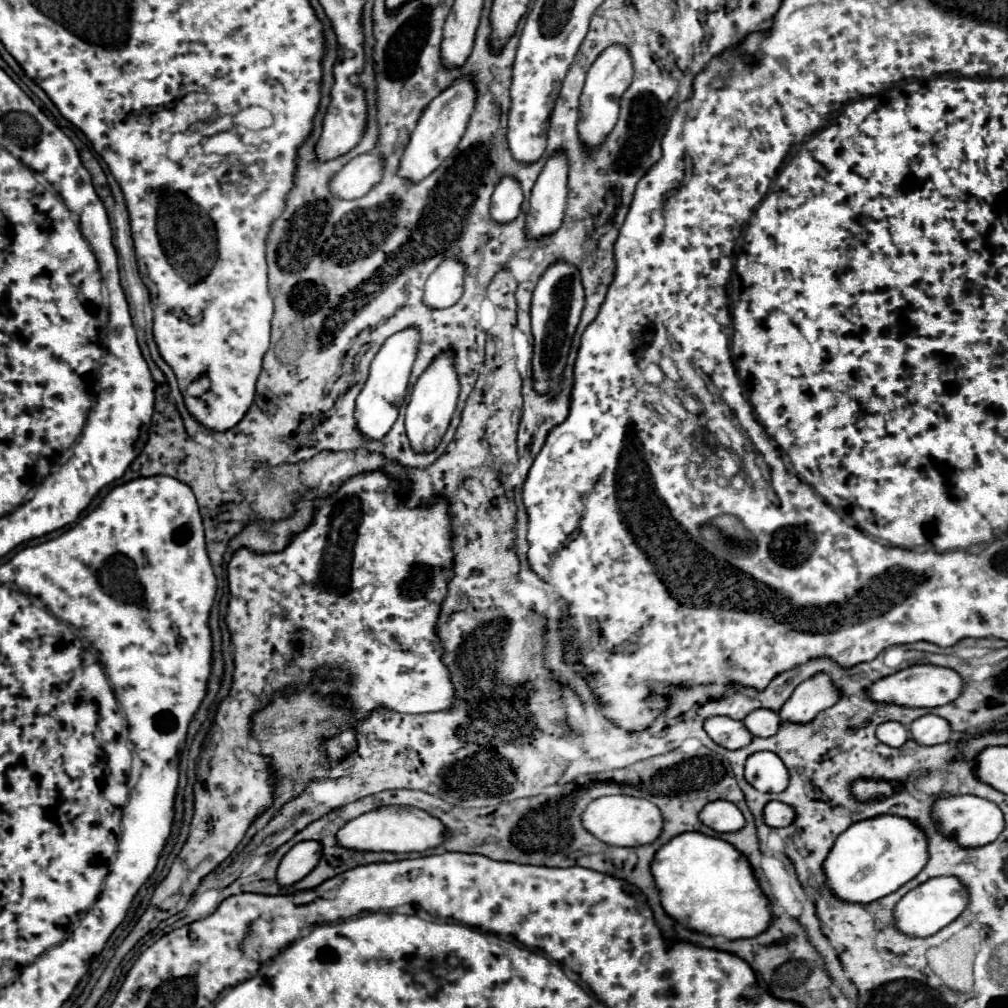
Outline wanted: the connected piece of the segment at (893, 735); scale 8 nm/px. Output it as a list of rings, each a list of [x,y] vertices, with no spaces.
[[[887,721],[877,727],[877,739],[889,747],[901,747],[909,739],[909,733],[901,723]]]

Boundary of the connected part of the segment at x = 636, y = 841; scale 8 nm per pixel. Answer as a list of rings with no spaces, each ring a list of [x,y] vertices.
[[[607,795],[593,801],[585,813],[583,813],[583,825],[589,833],[593,833],[597,839],[617,845],[617,847],[639,847],[649,845],[655,839],[659,839],[663,831],[663,815],[659,807],[655,807],[647,799],[637,797],[625,797],[625,795]]]

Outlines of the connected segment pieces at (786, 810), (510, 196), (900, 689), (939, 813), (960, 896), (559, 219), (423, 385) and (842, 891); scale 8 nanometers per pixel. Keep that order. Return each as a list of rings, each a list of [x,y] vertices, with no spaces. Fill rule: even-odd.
[[[771,801],[765,807],[765,823],[771,827],[787,827],[795,821],[797,811],[781,801]]]
[[[513,175],[501,177],[491,197],[491,217],[499,223],[513,221],[521,213],[523,191],[521,183]]]
[[[913,665],[875,681],[869,687],[869,695],[873,701],[887,701],[887,703],[903,705],[903,707],[937,707],[937,705],[947,705],[955,701],[963,693],[963,689],[965,689],[965,681],[961,679],[957,671],[949,667]]]
[[[957,795],[957,797],[939,797],[933,807],[933,819],[939,823],[945,835],[951,835],[963,847],[979,847],[995,841],[1005,829],[1003,811],[987,799],[975,795]]]
[[[931,877],[929,881],[917,885],[895,905],[895,923],[899,931],[915,937],[929,937],[955,921],[969,905],[969,889],[957,877]]]
[[[565,151],[553,153],[531,191],[531,207],[527,213],[527,235],[539,237],[557,231],[563,223],[567,203],[569,165]]]
[[[453,349],[441,351],[431,365],[421,373],[413,387],[411,401],[407,405],[405,413],[405,429],[411,445],[415,451],[433,451],[439,443],[439,439],[445,435],[451,415],[455,413],[457,407],[457,397],[459,397],[459,377],[455,369],[455,353]]]
[[[877,815],[859,821],[841,833],[825,859],[823,869],[827,885],[837,897],[853,903],[871,903],[911,881],[927,861],[927,835],[915,821],[899,815]]]

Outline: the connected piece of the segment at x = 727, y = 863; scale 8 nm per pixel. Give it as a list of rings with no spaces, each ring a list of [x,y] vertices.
[[[703,833],[677,835],[657,851],[651,863],[651,873],[655,875],[655,883],[661,893],[661,905],[667,915],[671,915],[689,929],[707,935],[723,935],[727,939],[745,939],[761,935],[771,925],[769,899],[761,891],[747,857],[729,841],[723,841],[719,837],[707,837]]]

